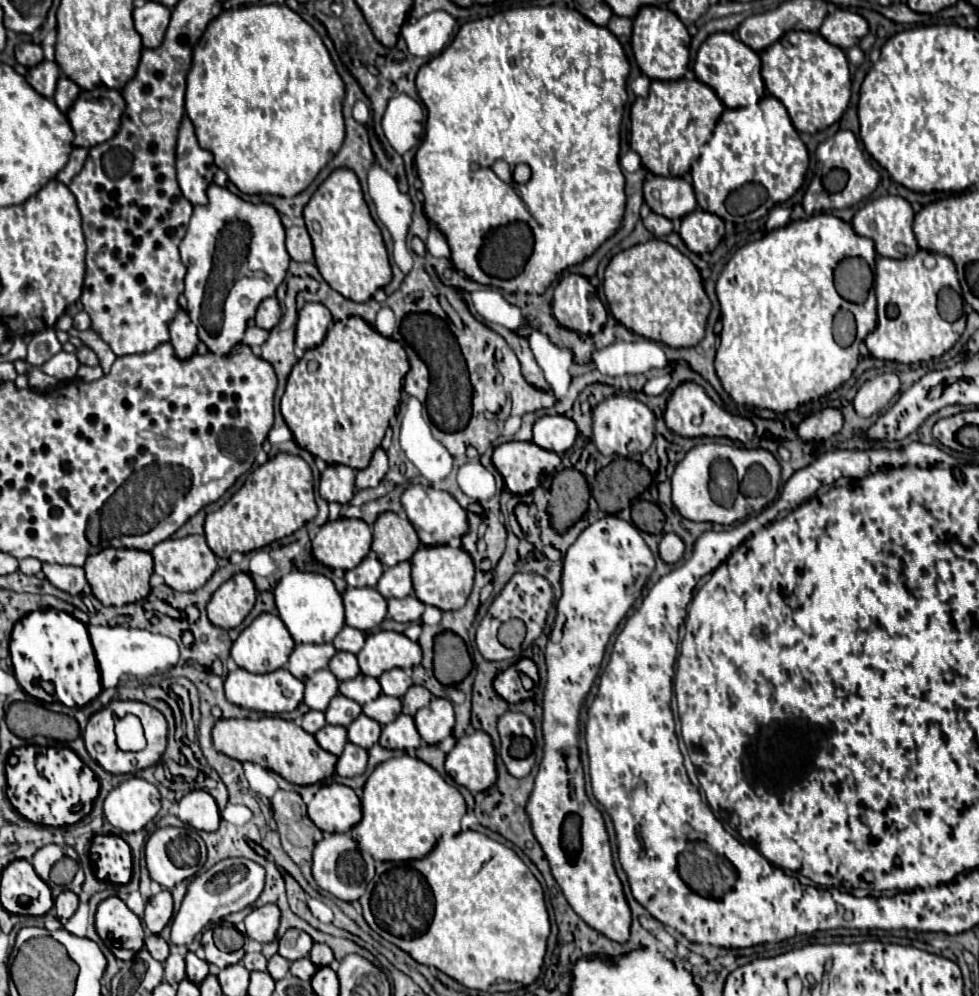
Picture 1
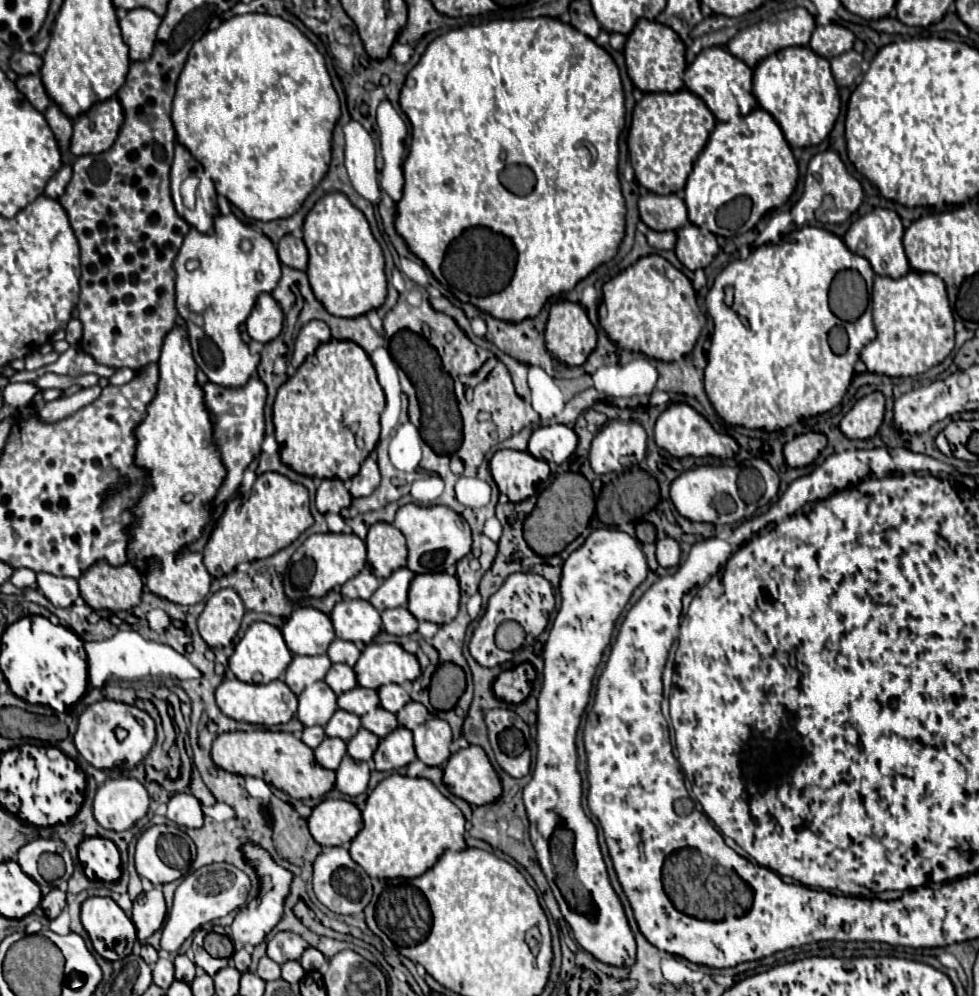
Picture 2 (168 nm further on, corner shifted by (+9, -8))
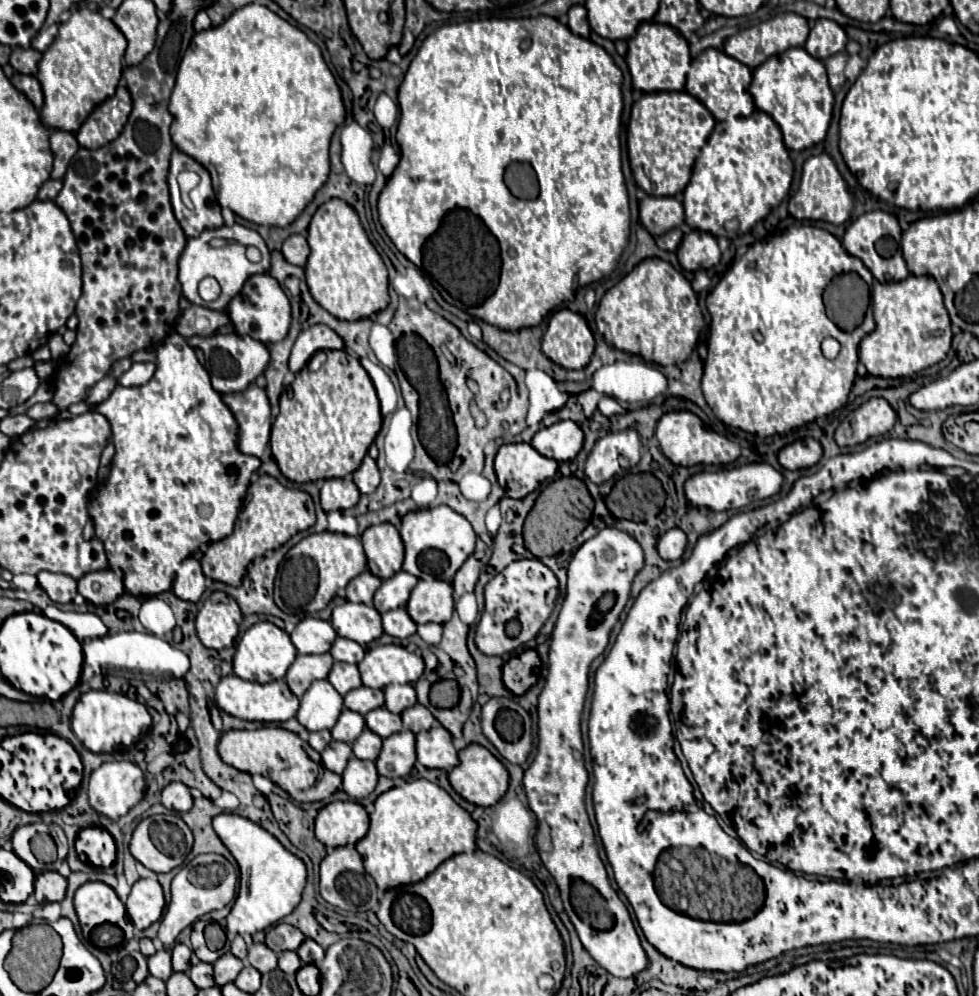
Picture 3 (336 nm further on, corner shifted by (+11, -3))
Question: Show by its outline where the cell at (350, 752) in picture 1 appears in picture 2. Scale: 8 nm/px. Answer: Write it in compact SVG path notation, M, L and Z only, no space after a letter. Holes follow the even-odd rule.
M343 756L335 774L337 774L335 788L339 792L349 794L349 796L357 796L357 794L367 790L367 784L369 784L369 766L367 766L367 762L359 762L359 760L353 760L349 756Z

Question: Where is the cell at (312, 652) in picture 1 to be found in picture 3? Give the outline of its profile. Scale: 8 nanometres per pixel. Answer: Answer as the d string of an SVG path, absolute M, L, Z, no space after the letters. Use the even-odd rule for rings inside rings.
M323 653L323 655L297 655L295 663L287 671L285 681L297 697L303 697L303 693L315 681L327 679L331 667L333 667L333 657L329 653Z

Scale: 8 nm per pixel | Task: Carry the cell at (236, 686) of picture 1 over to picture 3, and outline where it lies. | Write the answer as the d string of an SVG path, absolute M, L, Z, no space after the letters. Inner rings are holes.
M227 675L221 677L217 691L215 691L215 703L221 711L227 715L245 719L245 721L265 721L265 723L279 723L295 717L299 709L299 699L291 693L287 683L283 679L271 681L271 683L249 683L237 675Z

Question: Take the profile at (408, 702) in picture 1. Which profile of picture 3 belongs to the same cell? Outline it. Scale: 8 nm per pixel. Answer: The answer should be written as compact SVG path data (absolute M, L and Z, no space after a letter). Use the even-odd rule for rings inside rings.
M415 705L411 709L405 709L401 719L403 719L403 727L413 731L413 733L427 731L427 729L431 729L435 725L435 717L423 705Z

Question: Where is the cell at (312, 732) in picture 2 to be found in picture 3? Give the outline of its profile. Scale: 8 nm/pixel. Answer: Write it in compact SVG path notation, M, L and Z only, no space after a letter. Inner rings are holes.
M327 729L309 735L309 745L311 745L315 751L319 751L319 753L329 745L329 741L331 741L331 731L327 731Z

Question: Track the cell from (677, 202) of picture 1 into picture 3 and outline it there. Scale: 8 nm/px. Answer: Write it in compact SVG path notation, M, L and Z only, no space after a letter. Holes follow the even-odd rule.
M645 197L639 203L639 217L643 227L659 237L675 227L683 225L683 205L675 197Z

